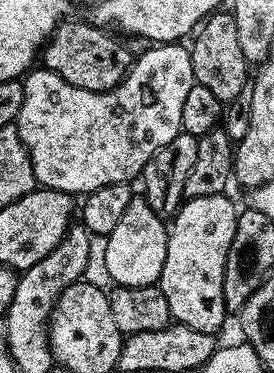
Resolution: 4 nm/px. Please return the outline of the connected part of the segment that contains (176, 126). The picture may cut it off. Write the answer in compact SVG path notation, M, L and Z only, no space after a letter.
M155 44L147 49L151 50L145 51L140 58L138 55L132 61L131 69L127 71L127 74L123 77L123 81L118 86L114 86L112 90L89 92L85 88L77 88L73 84L69 84L69 80L65 80L59 74L55 74L46 68L32 69L22 79L25 100L21 100L21 112L17 119L17 133L28 152L29 160L32 162L33 172L35 173L35 181L40 187L49 190L60 190L72 196L86 196L97 188L105 188L105 184L131 182L142 175L145 164L153 156L153 152L157 152L157 148L165 148L165 144L169 144L169 140L173 140L173 136L181 133L183 129L181 111L185 105L185 99L189 97L189 88L193 88L197 84L193 76L191 51L186 45L183 46L183 44Z

